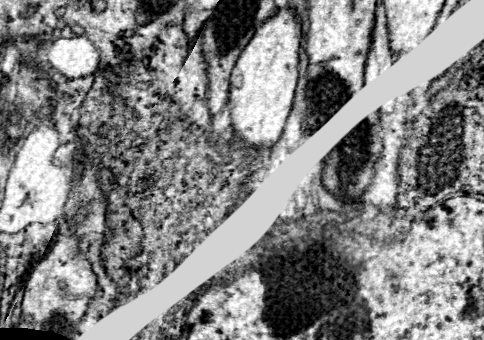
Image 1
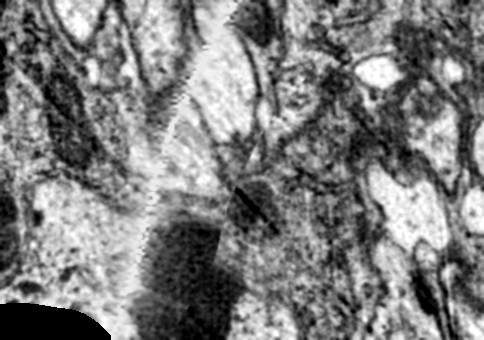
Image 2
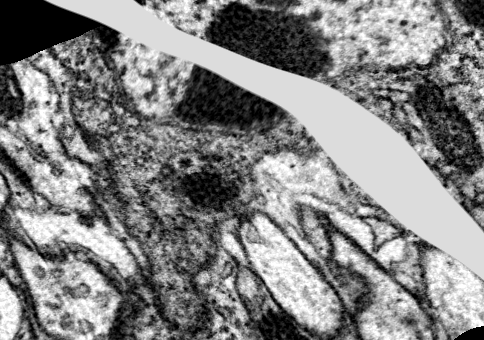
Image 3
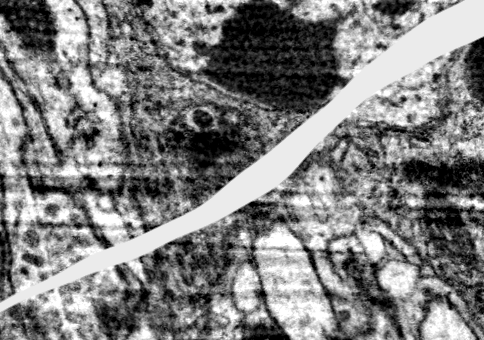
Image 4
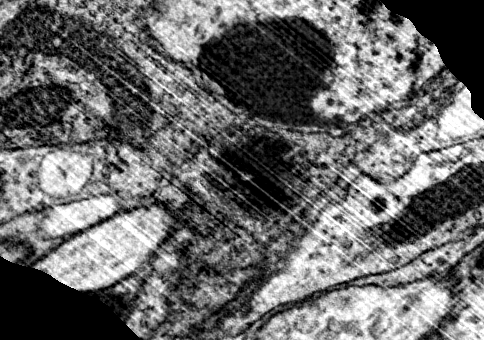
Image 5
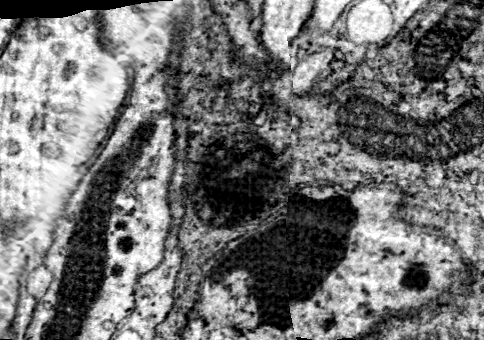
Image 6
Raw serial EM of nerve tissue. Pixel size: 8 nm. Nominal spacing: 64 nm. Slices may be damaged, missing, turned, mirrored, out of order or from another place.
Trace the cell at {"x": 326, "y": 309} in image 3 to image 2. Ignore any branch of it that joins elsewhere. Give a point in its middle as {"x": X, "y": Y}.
{"x": 224, "y": 84}

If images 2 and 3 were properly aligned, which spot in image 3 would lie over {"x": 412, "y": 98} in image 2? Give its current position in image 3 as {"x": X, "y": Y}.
{"x": 97, "y": 320}

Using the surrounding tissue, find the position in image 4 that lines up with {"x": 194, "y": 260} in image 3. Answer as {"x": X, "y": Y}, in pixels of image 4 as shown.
{"x": 191, "y": 252}

